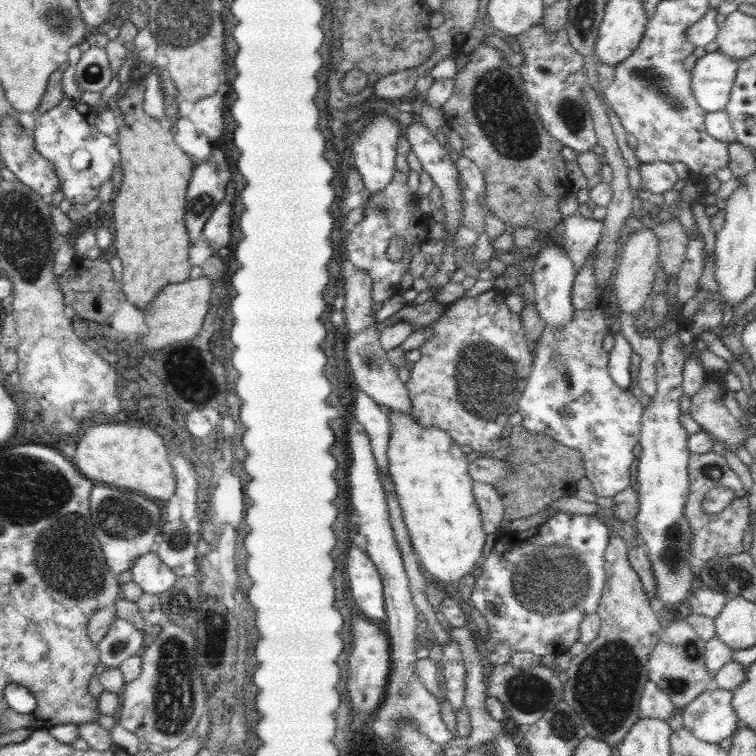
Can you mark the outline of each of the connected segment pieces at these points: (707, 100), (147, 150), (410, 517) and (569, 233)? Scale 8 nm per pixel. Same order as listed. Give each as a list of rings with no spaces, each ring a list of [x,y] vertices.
[[[722,52],[706,53],[691,71],[691,90],[706,112],[724,111],[734,85],[738,61]]]
[[[142,80],[131,85],[117,102],[124,117],[120,120],[115,144],[120,150],[124,176],[113,196],[116,235],[115,255],[124,267],[120,293],[136,309],[144,311],[168,284],[190,279],[190,235],[184,223],[187,188],[194,163],[176,144],[173,130],[164,128],[144,110]]]
[[[389,414],[388,471],[395,484],[411,548],[419,563],[442,582],[456,582],[474,567],[484,552],[486,533],[473,493],[466,454],[448,432],[420,426],[415,417]]]
[[[579,212],[572,214],[571,216],[566,216],[562,220],[561,226],[558,229],[559,233],[562,234],[562,246],[575,267],[575,276],[578,270],[584,267],[586,260],[588,260],[588,254],[590,250],[593,250],[596,243],[599,241],[603,231],[603,223],[597,221],[592,217],[585,218]]]

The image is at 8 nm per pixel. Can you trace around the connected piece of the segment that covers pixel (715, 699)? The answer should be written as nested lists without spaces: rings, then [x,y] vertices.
[[[713,686],[700,693],[681,710],[683,728],[709,744],[719,744],[736,732],[738,716],[732,706],[732,692]]]

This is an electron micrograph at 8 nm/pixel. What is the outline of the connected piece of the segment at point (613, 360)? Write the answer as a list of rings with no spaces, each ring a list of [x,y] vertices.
[[[621,332],[614,335],[614,338],[614,347],[609,353],[608,374],[614,383],[623,389],[628,389],[633,380],[631,371],[635,370],[635,355]]]

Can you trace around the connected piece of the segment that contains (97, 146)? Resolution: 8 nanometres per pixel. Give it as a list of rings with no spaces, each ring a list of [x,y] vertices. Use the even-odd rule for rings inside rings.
[[[64,99],[54,106],[52,110],[37,114],[35,126],[30,132],[32,146],[36,148],[48,160],[52,160],[54,170],[60,178],[61,190],[64,193],[68,205],[88,204],[98,196],[100,186],[112,178],[114,162],[110,159],[109,151],[112,148],[113,140],[106,136],[96,126],[98,111],[80,101]],[[84,150],[90,154],[90,166],[83,170],[76,170],[70,164],[70,158],[74,152]]]

